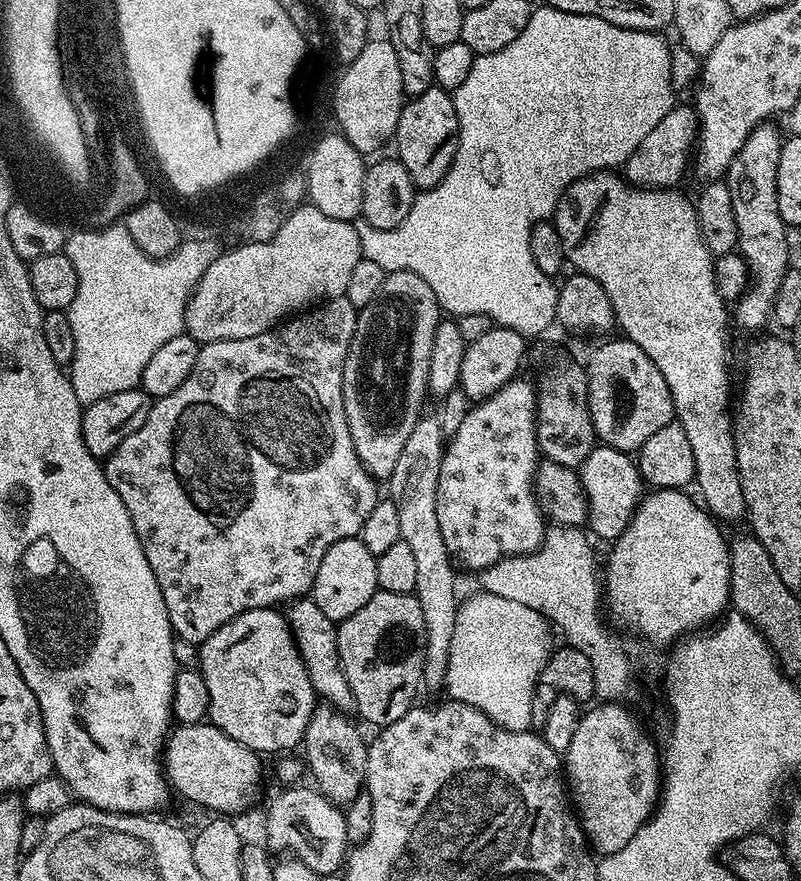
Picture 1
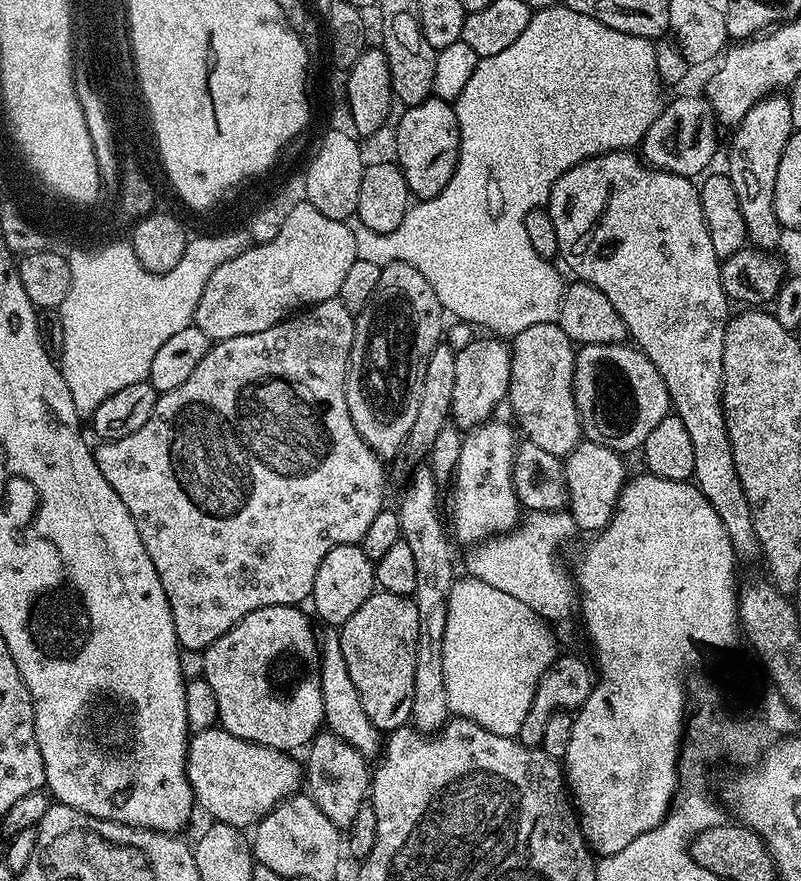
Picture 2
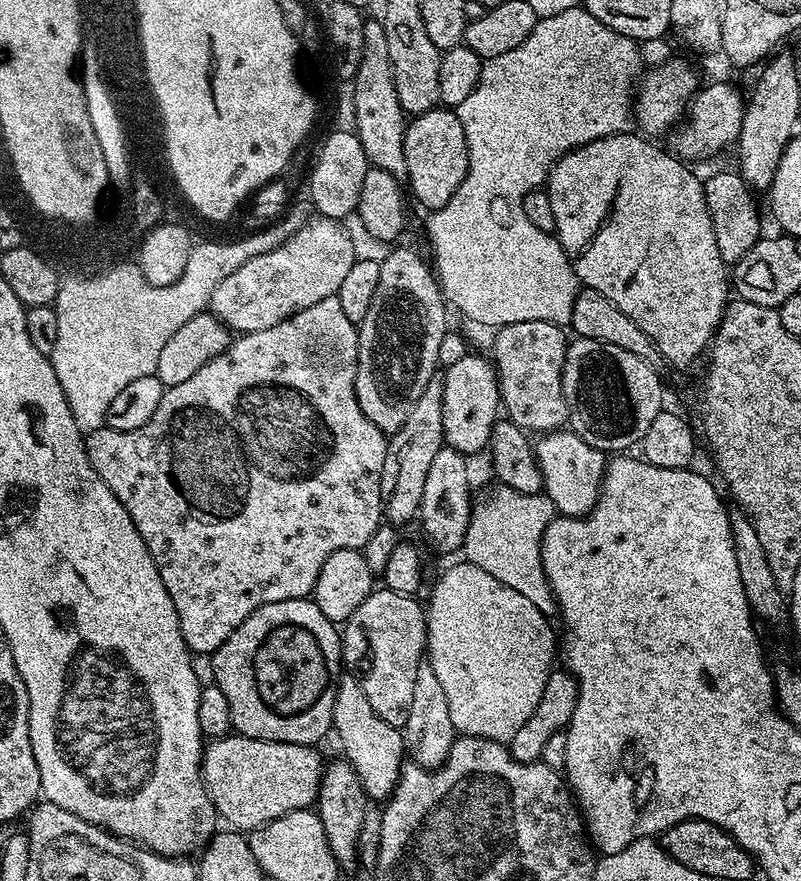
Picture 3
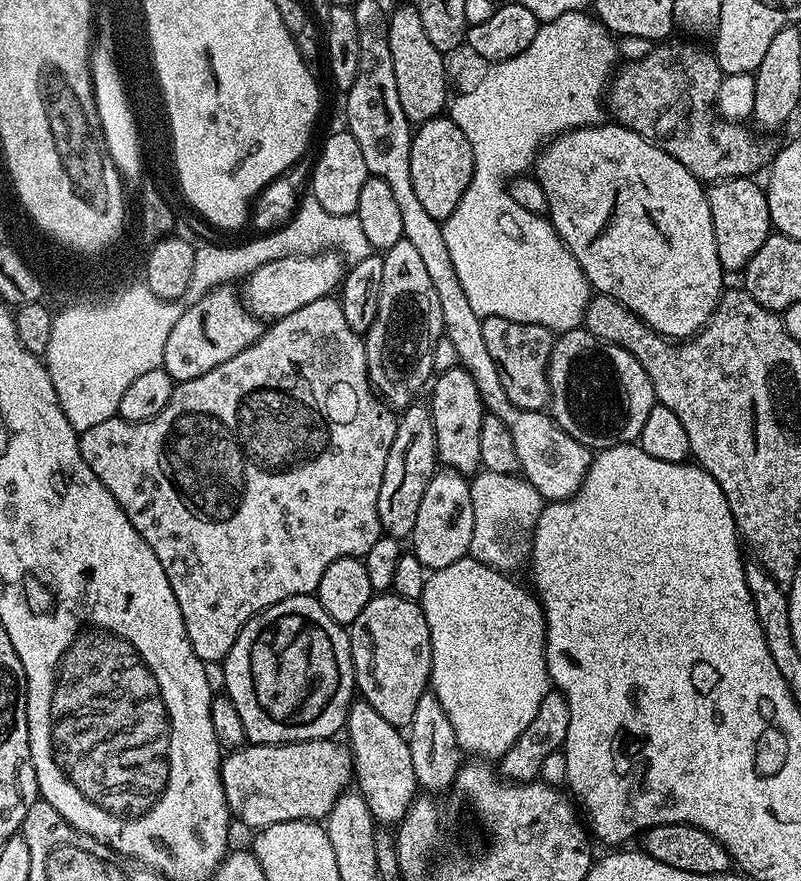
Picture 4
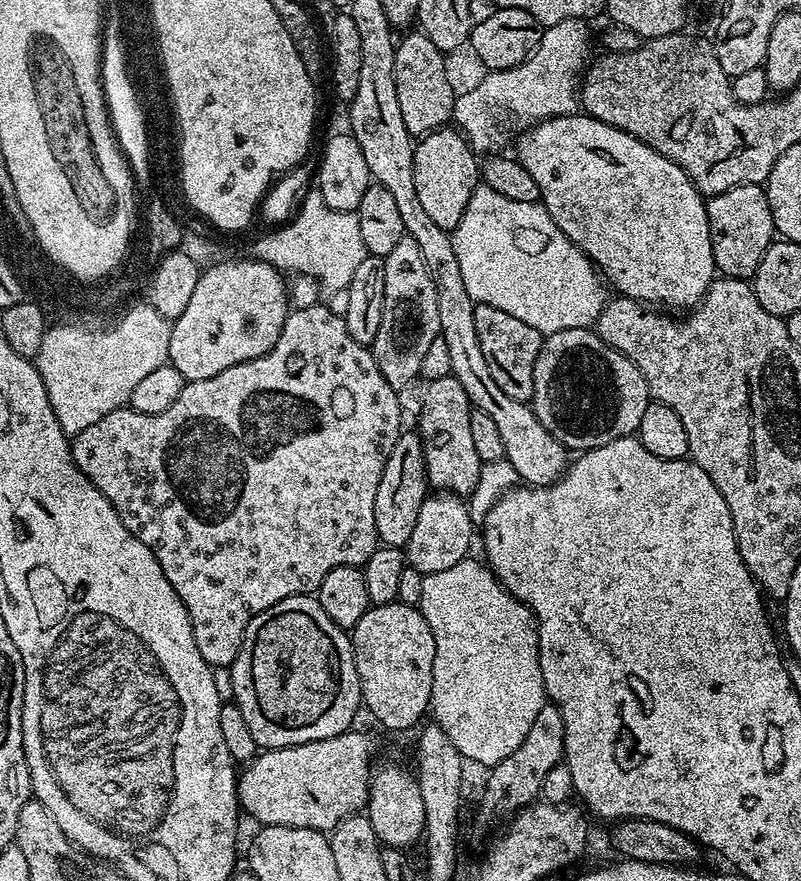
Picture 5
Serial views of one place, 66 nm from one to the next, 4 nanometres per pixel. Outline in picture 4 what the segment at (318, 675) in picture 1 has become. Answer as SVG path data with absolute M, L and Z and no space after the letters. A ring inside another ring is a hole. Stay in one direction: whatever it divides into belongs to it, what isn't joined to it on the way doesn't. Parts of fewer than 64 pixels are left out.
M362 698L353 699L348 708L347 732L346 744L352 754L354 784L360 797L366 806L370 806L370 814L377 825L399 824L418 795L414 762L410 762L410 746L405 733L386 722L386 718L382 718L382 714Z

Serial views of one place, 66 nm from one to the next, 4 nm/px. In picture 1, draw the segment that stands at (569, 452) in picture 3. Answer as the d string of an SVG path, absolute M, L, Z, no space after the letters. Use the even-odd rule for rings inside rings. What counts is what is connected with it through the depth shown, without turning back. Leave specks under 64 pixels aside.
M597 446L584 459L578 473L585 498L588 500L586 524L591 535L601 536L602 539L608 540L607 542L616 541L627 530L632 515L635 514L646 492L646 485L640 478L637 461L629 453L617 448Z

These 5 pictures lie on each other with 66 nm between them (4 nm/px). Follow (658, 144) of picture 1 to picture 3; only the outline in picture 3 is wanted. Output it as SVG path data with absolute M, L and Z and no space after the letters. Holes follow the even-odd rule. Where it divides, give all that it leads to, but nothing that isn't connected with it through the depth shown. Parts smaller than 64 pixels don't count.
M716 80L705 88L703 85L686 109L688 124L681 123L671 129L671 151L681 160L693 162L692 160L704 160L707 156L718 155L727 144L728 147L735 145L742 130L745 103L745 93L740 93L734 85L727 84L724 80Z

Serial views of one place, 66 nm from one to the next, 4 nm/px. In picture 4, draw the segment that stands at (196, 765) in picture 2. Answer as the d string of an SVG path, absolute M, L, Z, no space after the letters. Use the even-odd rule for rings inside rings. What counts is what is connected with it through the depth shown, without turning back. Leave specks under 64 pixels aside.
M335 739L303 740L297 744L253 744L229 751L220 761L222 790L226 794L228 811L251 830L259 830L274 822L291 820L323 821L330 814L334 802L353 783L351 751Z

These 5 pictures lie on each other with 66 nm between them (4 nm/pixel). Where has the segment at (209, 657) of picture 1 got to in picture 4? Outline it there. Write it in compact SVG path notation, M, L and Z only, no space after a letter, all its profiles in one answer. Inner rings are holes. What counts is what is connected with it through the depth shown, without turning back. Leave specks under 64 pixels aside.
M315 595L286 598L242 626L224 665L224 692L234 702L242 718L244 735L253 744L297 744L303 740L335 737L348 720L348 708L354 699L356 676L352 673L352 655L347 631L322 610Z

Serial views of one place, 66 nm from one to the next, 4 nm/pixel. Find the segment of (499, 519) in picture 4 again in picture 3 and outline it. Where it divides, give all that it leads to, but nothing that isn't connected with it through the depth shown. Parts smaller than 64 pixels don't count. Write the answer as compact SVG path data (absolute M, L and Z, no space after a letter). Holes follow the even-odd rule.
M496 486L481 504L479 501L472 509L462 549L463 559L467 563L482 566L482 570L498 578L502 586L518 590L518 594L534 602L534 606L538 606L544 616L555 617L558 609L556 599L552 596L552 587L546 578L546 570L542 566L540 540L544 537L546 526L557 515L554 502L550 502L548 496L520 493L516 489Z

